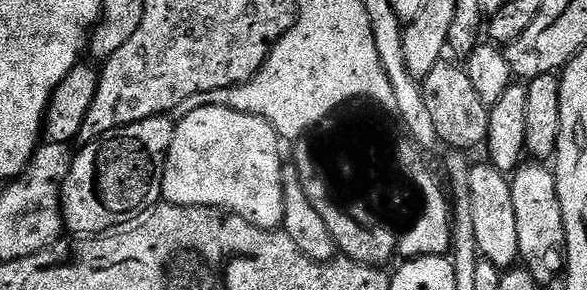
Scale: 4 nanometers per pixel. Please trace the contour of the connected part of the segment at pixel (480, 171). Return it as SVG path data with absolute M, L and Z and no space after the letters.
M482 162L470 169L469 198L473 210L473 238L477 238L479 255L482 259L493 262L501 270L516 267L519 260L517 246L517 214L513 214L513 194L510 179L498 172L489 162Z

